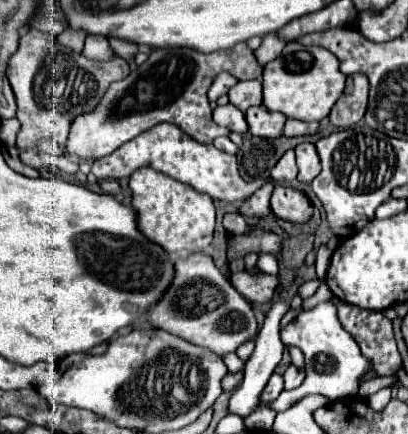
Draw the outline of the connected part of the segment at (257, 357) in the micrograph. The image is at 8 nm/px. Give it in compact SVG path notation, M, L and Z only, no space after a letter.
M277 300L277 302L271 306L271 310L269 310L269 314L267 314L267 318L265 318L265 324L263 324L263 328L261 328L261 332L259 332L259 336L257 336L257 340L255 340L255 350L253 350L251 358L245 362L245 378L243 378L243 382L233 390L233 394L231 394L231 398L229 398L229 406L227 406L227 412L229 412L229 414L237 414L237 416L241 416L241 418L247 418L249 414L253 414L253 412L259 408L259 404L261 404L261 392L265 390L267 380L269 380L269 376L273 374L275 366L281 362L281 354L283 354L281 348L285 348L285 346L283 346L283 342L281 342L281 338L279 338L279 320L281 320L281 316L283 316L287 310L289 310L289 306L287 306L283 300Z

